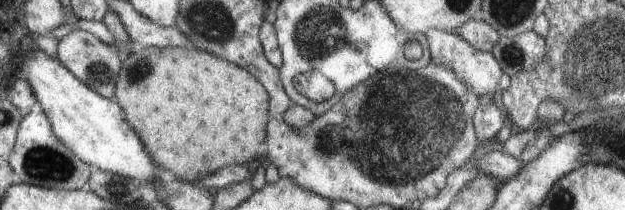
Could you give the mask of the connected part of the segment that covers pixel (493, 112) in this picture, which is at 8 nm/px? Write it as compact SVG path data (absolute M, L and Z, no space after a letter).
M493 101L490 104L477 104L471 120L477 144L494 138L496 132L505 124L506 111L495 106Z

